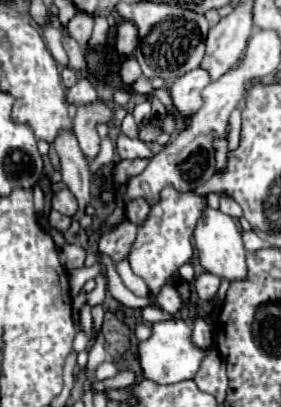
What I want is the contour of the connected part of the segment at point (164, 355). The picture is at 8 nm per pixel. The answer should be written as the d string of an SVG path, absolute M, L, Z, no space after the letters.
M169 320L169 322L153 324L151 336L145 342L137 344L137 360L143 370L143 376L157 384L175 384L193 378L199 370L203 356L205 350L197 348L191 342L191 328L185 320Z

